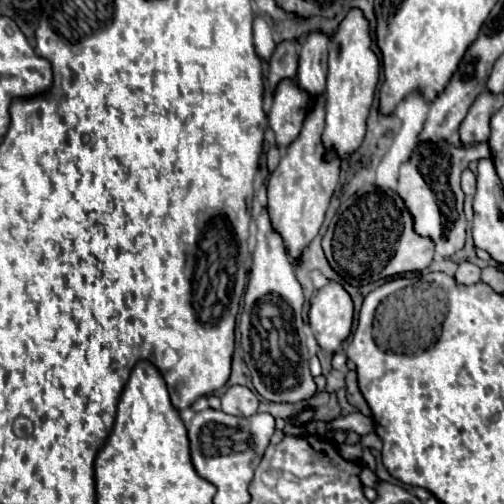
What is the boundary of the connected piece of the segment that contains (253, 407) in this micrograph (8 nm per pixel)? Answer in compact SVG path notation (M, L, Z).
M241 385L229 387L227 393L221 397L223 403L223 411L227 415L237 415L237 417L251 417L257 413L259 407L259 397Z

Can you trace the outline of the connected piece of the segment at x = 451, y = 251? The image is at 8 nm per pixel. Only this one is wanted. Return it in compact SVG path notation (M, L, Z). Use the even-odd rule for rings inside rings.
M449 141L423 143L415 149L409 161L401 165L397 193L403 199L407 211L413 217L413 229L417 235L427 237L435 245L437 257L453 257L465 245L465 213L463 213L463 191L459 187L461 173L473 159L491 157L487 143L475 143L471 147L455 147Z

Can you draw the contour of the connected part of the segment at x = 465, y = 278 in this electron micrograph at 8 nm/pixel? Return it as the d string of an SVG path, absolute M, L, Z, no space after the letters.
M463 261L463 263L459 263L455 279L461 285L475 285L481 281L481 269L469 261Z

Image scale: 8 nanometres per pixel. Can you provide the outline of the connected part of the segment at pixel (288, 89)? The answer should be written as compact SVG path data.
M285 79L279 83L273 99L273 109L269 113L269 127L275 133L277 147L287 149L303 127L307 115L307 99L303 99L303 91L295 87L295 81Z

